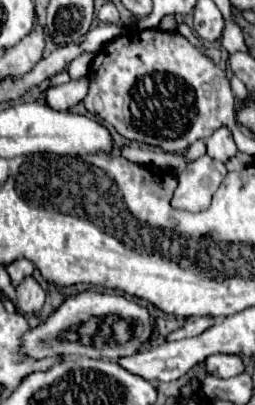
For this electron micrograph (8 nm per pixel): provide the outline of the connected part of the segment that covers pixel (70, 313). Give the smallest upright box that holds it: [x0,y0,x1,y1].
[25,292,153,358]

